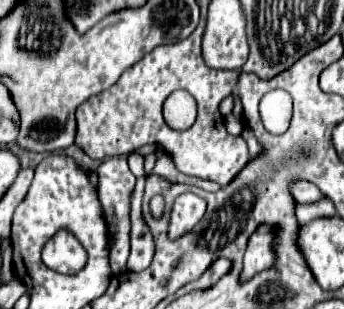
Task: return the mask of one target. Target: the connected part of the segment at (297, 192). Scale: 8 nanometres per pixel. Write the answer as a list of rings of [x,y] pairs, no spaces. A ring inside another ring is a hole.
[[[300,180],[292,182],[290,192],[298,202],[316,202],[316,200],[322,198],[320,190],[312,182],[300,182]]]

